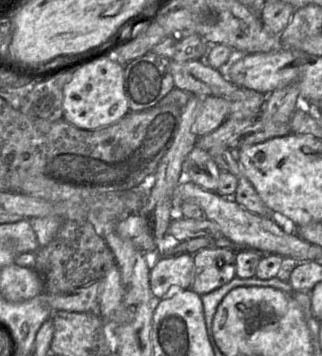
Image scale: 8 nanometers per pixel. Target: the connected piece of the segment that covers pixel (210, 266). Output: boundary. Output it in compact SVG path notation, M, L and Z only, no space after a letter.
M229 247L206 248L193 255L191 289L202 296L228 284L236 277L236 251Z

